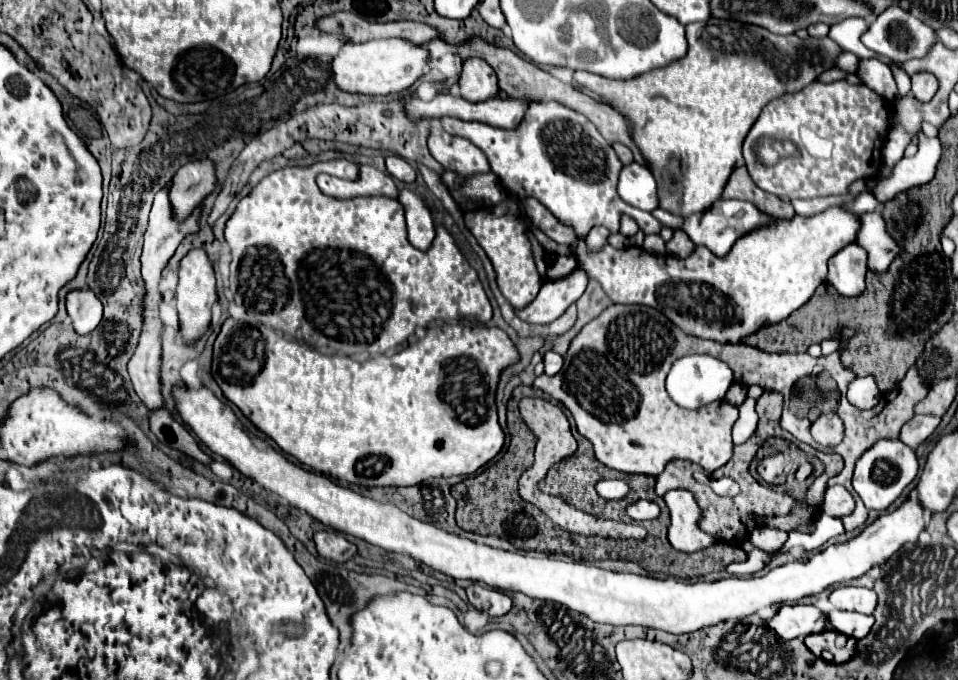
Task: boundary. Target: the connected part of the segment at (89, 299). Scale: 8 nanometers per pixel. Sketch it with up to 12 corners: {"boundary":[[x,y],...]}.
{"boundary":[[90,289],[66,295],[66,309],[78,335],[102,321],[102,303]]}

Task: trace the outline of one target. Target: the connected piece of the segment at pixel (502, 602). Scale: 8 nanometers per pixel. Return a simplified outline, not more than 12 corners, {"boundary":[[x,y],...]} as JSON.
{"boundary":[[474,583],[466,589],[468,601],[492,617],[510,611],[504,591]]}

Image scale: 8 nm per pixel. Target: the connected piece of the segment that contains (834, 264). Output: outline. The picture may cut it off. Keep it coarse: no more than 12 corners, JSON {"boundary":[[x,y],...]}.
{"boundary":[[852,243],[830,259],[828,283],[840,295],[864,289],[866,251]]}

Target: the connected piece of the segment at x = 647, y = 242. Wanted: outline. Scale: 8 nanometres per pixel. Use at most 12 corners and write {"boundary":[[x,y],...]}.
{"boundary":[[660,235],[644,237],[642,249],[654,255],[666,253],[666,243]]}

